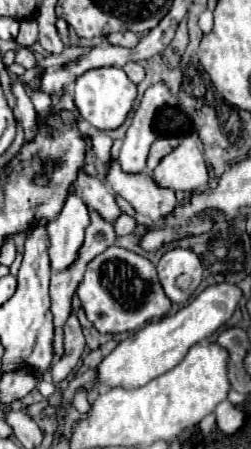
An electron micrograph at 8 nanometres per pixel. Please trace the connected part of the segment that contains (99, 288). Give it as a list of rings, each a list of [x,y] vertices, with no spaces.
[[[109,247],[97,255],[83,275],[83,281],[77,287],[77,295],[87,313],[87,319],[101,333],[125,333],[139,329],[155,317],[167,315],[171,301],[167,299],[155,265],[141,255],[135,255],[121,247]]]

